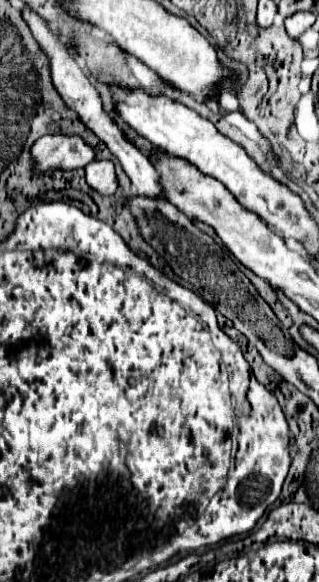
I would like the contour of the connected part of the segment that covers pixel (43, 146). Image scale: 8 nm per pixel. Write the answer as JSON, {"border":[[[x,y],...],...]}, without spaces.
{"border":[[[45,135],[33,145],[35,171],[79,169],[95,161],[95,149],[79,135]]]}

